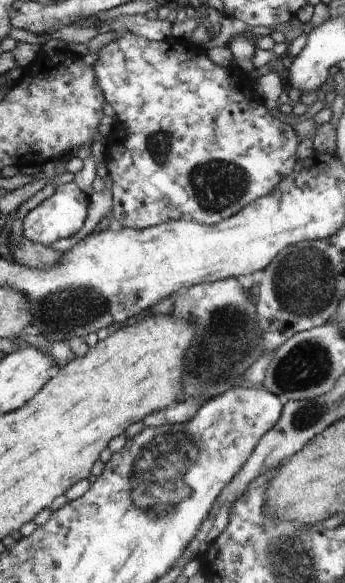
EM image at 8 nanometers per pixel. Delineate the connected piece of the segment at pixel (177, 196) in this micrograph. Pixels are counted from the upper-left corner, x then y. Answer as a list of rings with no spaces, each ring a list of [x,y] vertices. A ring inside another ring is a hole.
[[[117,30],[112,32],[112,40],[97,52],[97,60],[92,64],[92,67],[95,70],[95,80],[101,88],[101,92],[115,110],[117,118],[121,122],[125,122],[125,130],[129,132],[123,144],[113,146],[111,162],[107,164],[113,191],[111,214],[113,214],[116,226],[141,230],[179,219],[194,220],[199,224],[215,226],[221,220],[227,220],[230,216],[235,216],[235,214],[241,212],[253,200],[263,198],[267,194],[271,195],[275,186],[293,172],[293,167],[297,162],[296,150],[300,143],[295,130],[292,125],[279,121],[269,113],[263,104],[261,94],[251,85],[253,79],[245,74],[237,63],[232,62],[229,66],[220,66],[213,63],[202,47],[197,46],[195,42],[188,38],[169,36],[165,40],[155,42],[147,40],[147,38],[141,38],[133,32]]]

